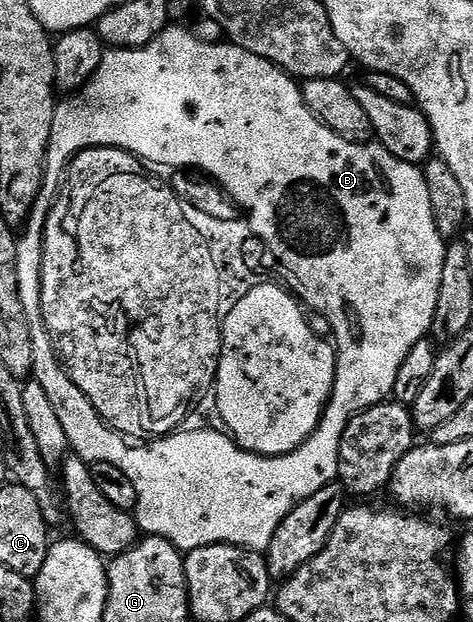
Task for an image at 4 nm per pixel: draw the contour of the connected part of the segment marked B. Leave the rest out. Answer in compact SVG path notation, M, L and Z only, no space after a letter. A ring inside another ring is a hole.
M168 26L160 36L153 38L153 42L149 42L144 48L117 48L104 51L101 62L95 68L95 73L88 78L87 83L78 92L68 95L56 103L51 123L51 137L47 147L47 167L43 169L43 189L39 191L39 196L32 204L30 212L27 213L27 218L23 221L21 231L17 236L17 290L21 294L21 306L25 306L25 318L29 322L29 334L33 338L31 376L41 386L41 390L45 390L49 403L53 406L53 411L56 412L57 418L61 418L61 426L65 430L65 438L70 451L81 457L86 464L109 462L113 466L125 470L125 478L129 478L129 482L133 482L133 490L137 490L137 502L133 509L133 515L140 531L148 536L165 538L173 547L178 548L184 554L214 544L231 544L235 548L246 548L249 552L266 553L269 542L273 542L273 534L277 530L277 526L281 526L281 522L285 522L288 514L301 502L305 502L305 498L309 498L309 494L317 494L317 490L338 481L341 434L345 434L345 426L349 426L349 422L358 412L364 412L365 409L374 404L384 403L394 393L397 370L401 370L401 362L405 362L409 350L413 350L413 346L417 346L417 342L430 333L433 310L437 310L437 294L441 290L441 269L445 267L448 241L444 240L442 234L437 230L437 222L433 222L433 206L429 203L429 190L425 187L422 167L409 162L401 162L401 158L393 158L393 154L389 154L389 150L385 150L383 145L378 142L363 143L367 142L356 142L354 139L339 135L331 128L326 128L309 110L309 106L305 106L302 87L273 62L269 62L257 54L249 54L249 50L239 48L230 42L206 44L196 40L195 35L186 27ZM109 144L128 144L129 152L143 152L151 160L163 159L188 166L201 166L207 172L208 177L218 177L221 186L231 188L232 197L239 196L243 199L244 206L251 208L251 221L254 229L259 234L265 234L270 248L275 248L275 253L290 266L291 272L301 274L305 278L307 296L311 296L311 303L317 305L318 308L323 308L323 313L327 319L327 328L329 332L332 332L330 335L333 337L335 345L335 385L331 391L331 399L327 402L327 408L323 411L323 417L319 420L319 425L297 450L284 456L259 456L256 452L246 452L244 448L240 448L223 430L216 435L212 435L210 430L193 430L192 432L175 430L170 434L163 435L161 435L160 430L149 430L144 433L128 432L124 436L123 433L115 431L99 417L93 402L89 402L89 398L81 392L66 372L42 318L43 234L47 216L55 197L59 194L61 181L64 179L68 164L79 152L83 152L87 148L107 147Z

